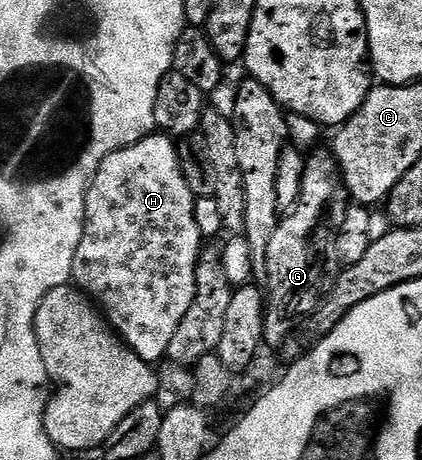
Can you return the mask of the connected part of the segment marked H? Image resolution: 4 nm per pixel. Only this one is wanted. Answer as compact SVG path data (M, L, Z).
M153 135L144 137L138 143L134 143L125 149L119 149L108 154L104 162L98 167L96 174L92 176L92 184L88 187L86 195L86 215L84 216L84 234L78 243L78 251L74 255L74 267L72 268L72 281L75 288L83 291L98 306L99 312L106 318L109 326L117 337L133 349L143 361L160 363L165 360L170 339L174 339L174 331L178 331L178 323L190 311L190 303L194 303L196 294L196 264L200 258L202 238L198 231L198 223L194 219L194 207L196 198L190 191L186 179L182 175L180 156L176 154L177 142L168 135Z

